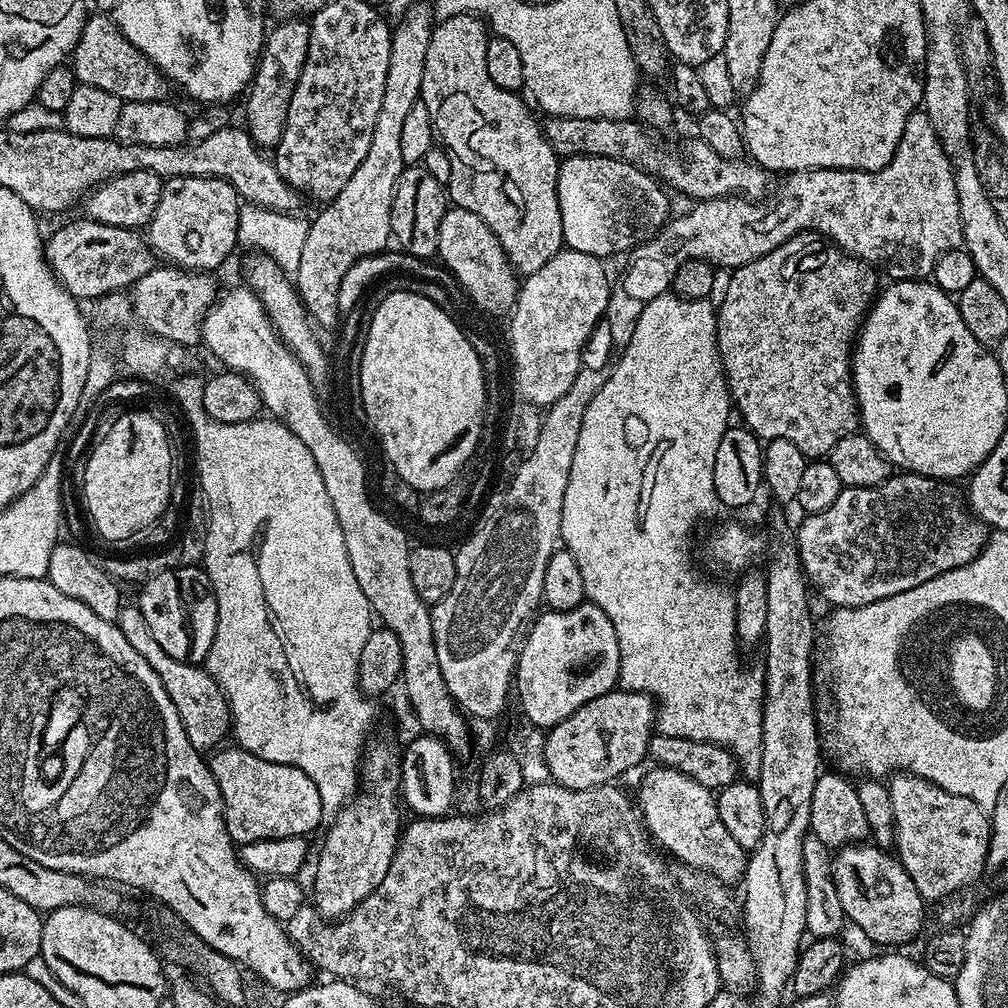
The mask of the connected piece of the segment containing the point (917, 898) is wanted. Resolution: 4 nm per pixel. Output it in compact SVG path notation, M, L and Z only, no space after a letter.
M868 842L839 849L834 856L832 877L845 917L851 923L853 920L874 943L904 944L919 934L926 902L891 851Z

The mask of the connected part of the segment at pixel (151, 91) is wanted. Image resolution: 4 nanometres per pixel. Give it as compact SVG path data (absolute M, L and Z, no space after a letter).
M95 15L85 19L82 34L70 57L70 67L77 81L86 86L98 86L98 90L114 94L121 102L154 102L165 99L169 95L169 81L126 39L110 17Z

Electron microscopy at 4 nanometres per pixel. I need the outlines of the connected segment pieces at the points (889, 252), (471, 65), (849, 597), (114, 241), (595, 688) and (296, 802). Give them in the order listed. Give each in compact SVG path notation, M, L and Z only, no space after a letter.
M914 110L907 117L906 128L902 130L902 138L894 150L894 158L890 158L882 170L859 172L849 168L810 168L807 172L785 175L783 180L784 185L776 200L761 202L737 194L693 203L692 209L685 216L673 215L659 232L631 249L627 257L628 265L620 276L620 288L611 289L604 311L608 336L616 350L622 350L630 338L634 338L634 326L642 310L651 300L665 295L671 289L674 274L678 274L678 266L688 260L706 260L717 269L735 270L778 250L778 246L794 238L797 232L820 232L837 248L865 260L883 275L885 272L889 281L895 282L931 277L938 258L964 243L952 162L944 153L938 134L923 110Z
M458 14L440 20L433 27L430 46L426 46L426 70L422 70L420 99L426 110L430 110L433 133L452 157L452 173L446 185L449 201L457 208L478 214L498 238L514 271L526 277L534 274L534 270L542 270L542 266L564 248L562 210L558 210L556 189L561 157L552 149L541 121L536 121L537 113L524 105L525 97L502 90L502 86L494 86L486 71L489 39L489 29L479 16Z
M904 470L878 486L844 487L826 510L807 513L804 521L795 525L794 539L805 581L815 591L817 588L821 598L829 600L833 609L847 610L914 590L922 582L936 580L938 574L966 566L988 543L990 529L968 507L965 493L955 486L952 482L941 483L931 476Z
M79 218L73 224L64 224L52 237L47 237L44 244L44 258L48 261L49 269L53 276L67 292L78 302L95 302L102 296L108 296L111 292L124 292L131 289L154 267L154 253L148 247L148 241L135 228L123 228L122 226L106 226L97 220Z
M585 602L565 612L541 611L527 632L524 645L523 640L519 645L520 669L514 672L514 692L520 695L520 708L529 725L541 730L552 728L570 718L574 710L586 706L586 702L594 702L594 698L617 687L618 634L614 634L610 618L598 606Z
M239 746L221 747L211 753L208 768L218 782L224 803L224 821L232 843L239 846L291 836L307 837L325 819L318 786L289 764L266 762Z

